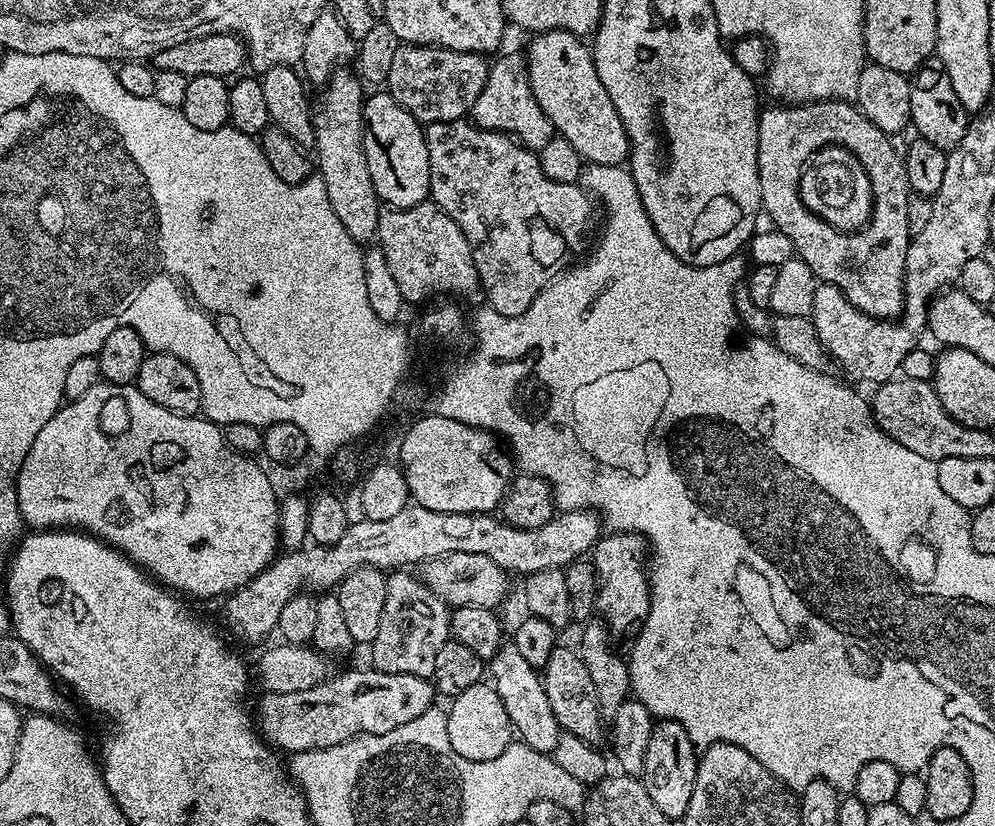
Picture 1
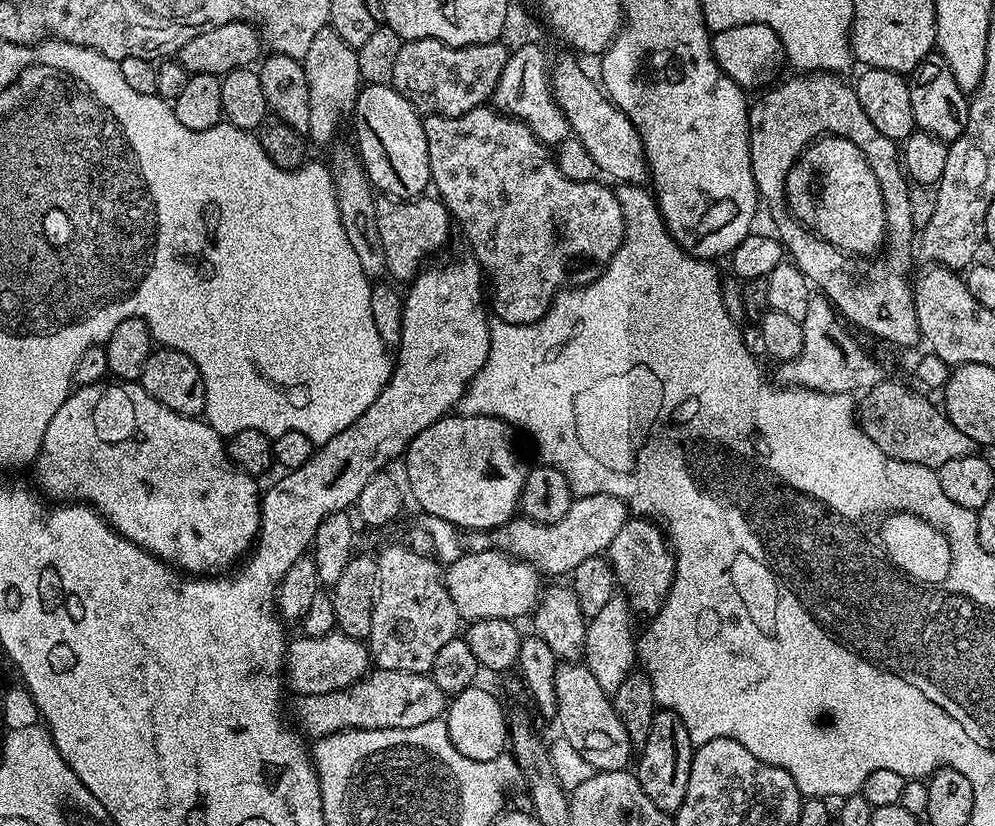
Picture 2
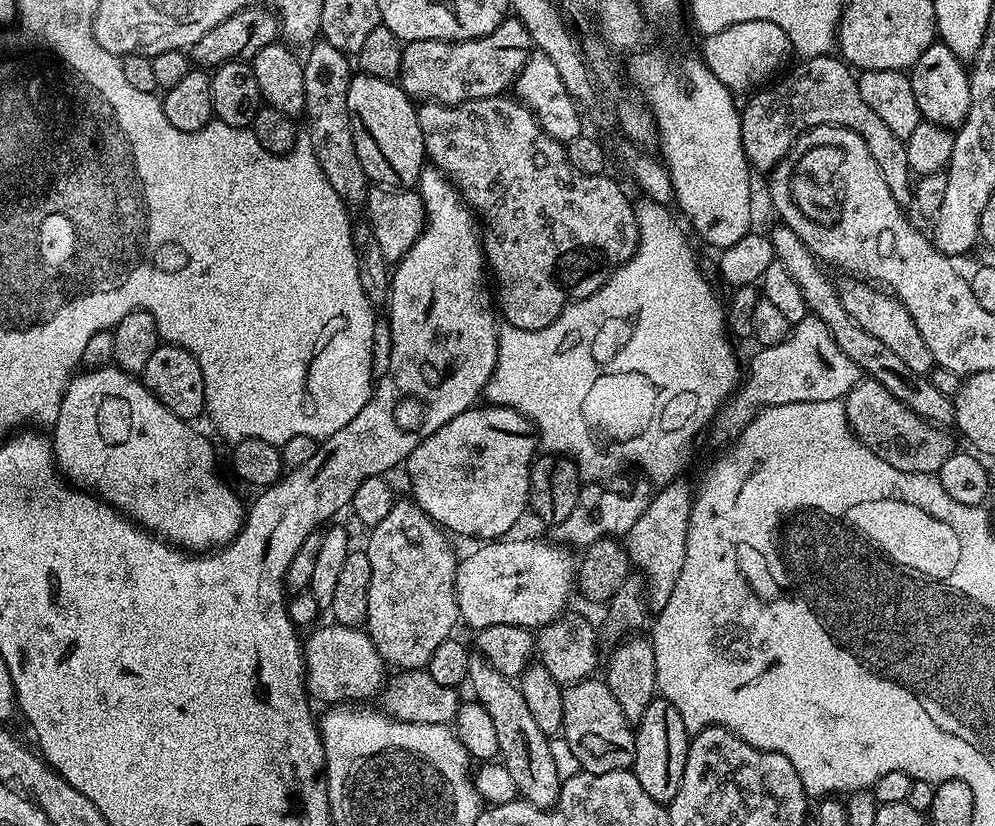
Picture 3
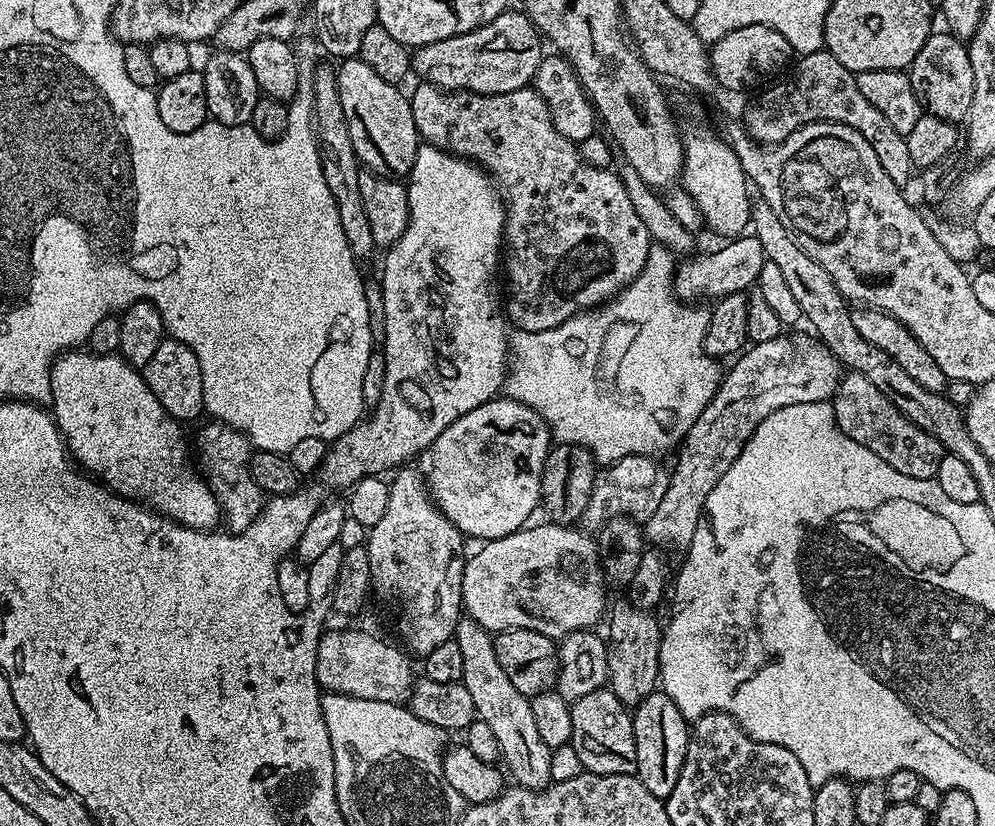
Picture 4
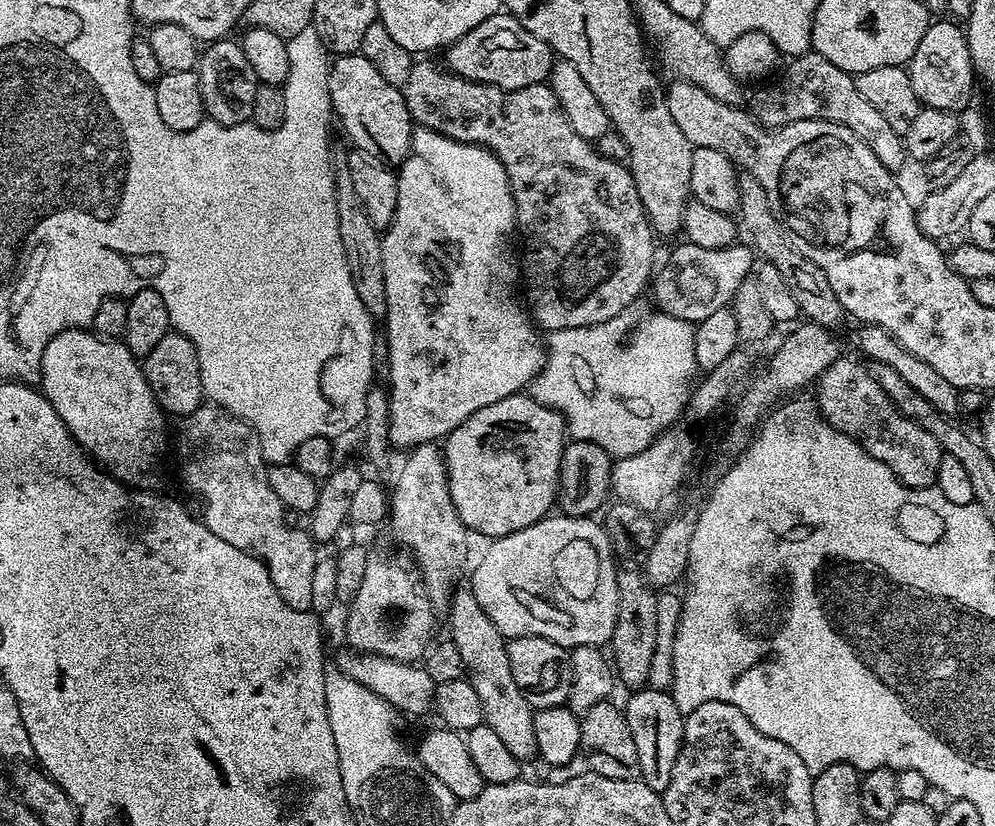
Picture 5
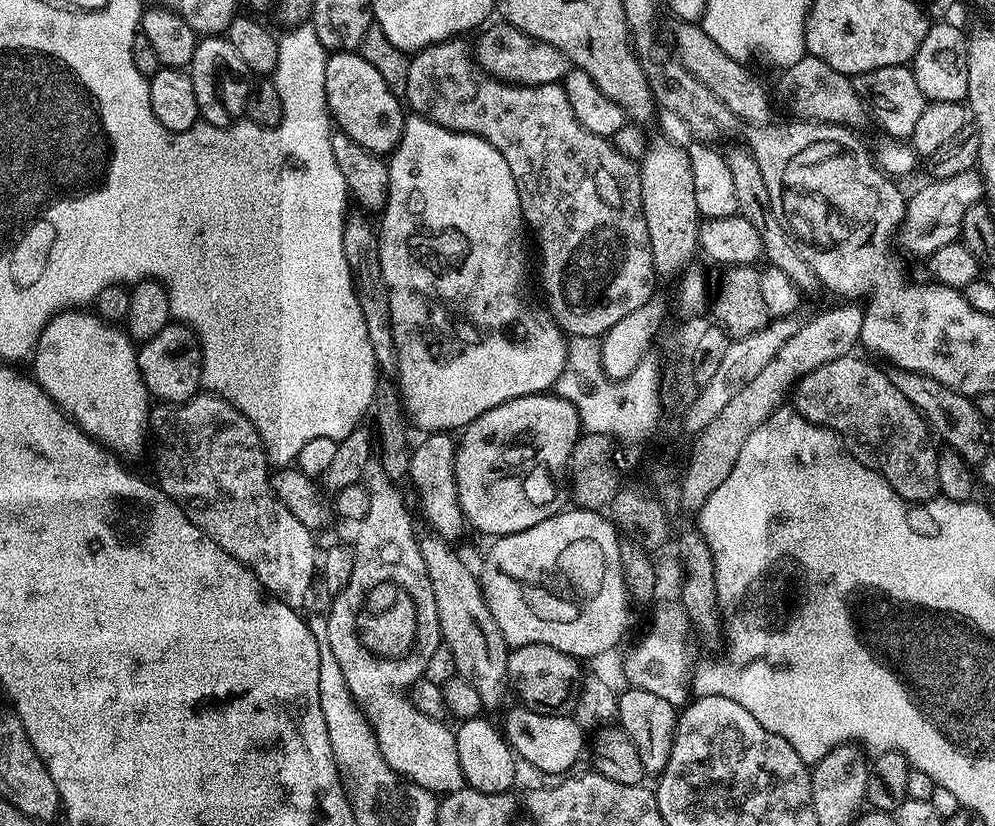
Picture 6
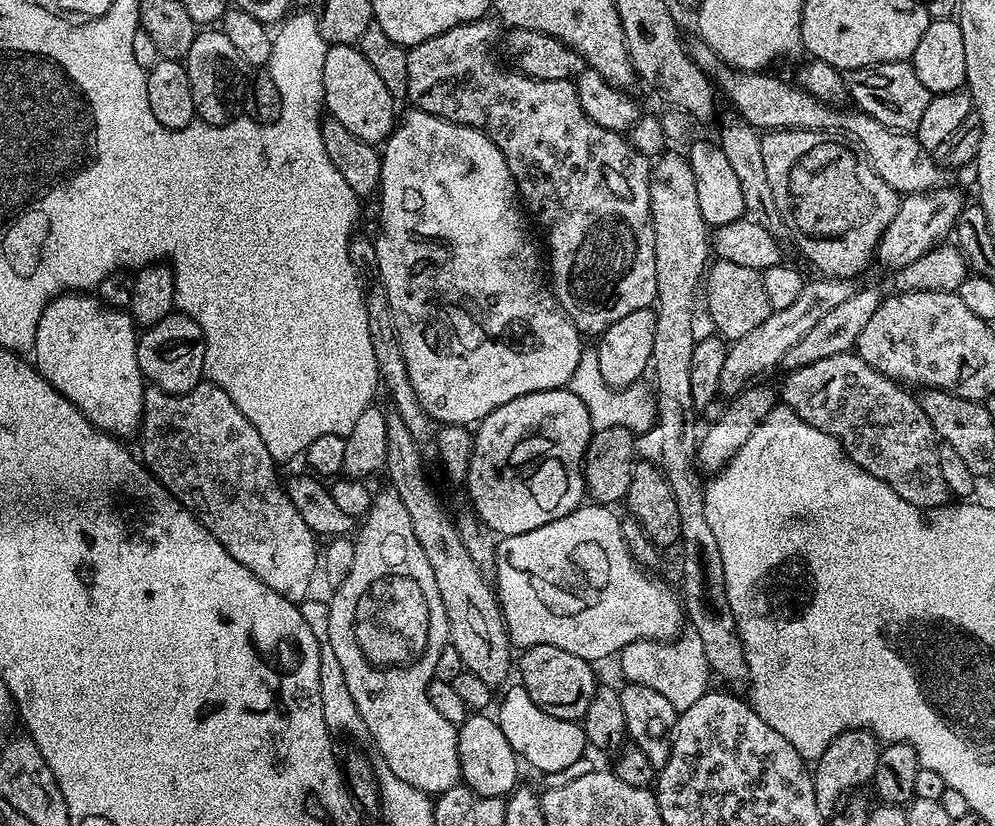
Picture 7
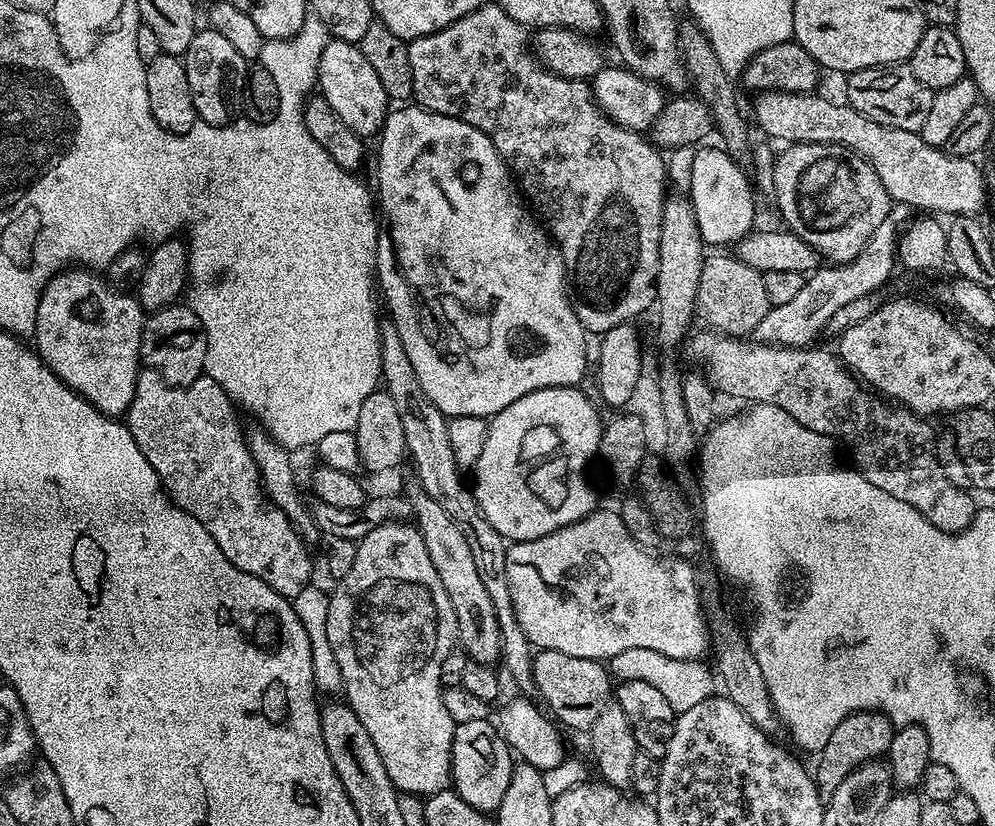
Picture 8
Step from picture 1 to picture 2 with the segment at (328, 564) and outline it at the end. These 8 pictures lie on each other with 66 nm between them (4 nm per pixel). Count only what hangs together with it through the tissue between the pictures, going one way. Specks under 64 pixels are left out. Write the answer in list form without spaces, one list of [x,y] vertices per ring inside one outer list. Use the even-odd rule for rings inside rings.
[[[607,492],[577,496],[573,499],[570,510],[566,515],[558,518],[553,524],[536,524],[527,518],[513,518],[502,526],[486,532],[474,532],[454,526],[442,518],[424,514],[419,517],[420,532],[429,544],[431,555],[445,565],[452,564],[459,556],[467,552],[505,552],[507,556],[514,556],[532,565],[537,572],[548,578],[564,578],[580,565],[586,558],[604,556],[610,542],[622,530],[622,526],[630,518],[630,509],[617,496],[610,496]]]

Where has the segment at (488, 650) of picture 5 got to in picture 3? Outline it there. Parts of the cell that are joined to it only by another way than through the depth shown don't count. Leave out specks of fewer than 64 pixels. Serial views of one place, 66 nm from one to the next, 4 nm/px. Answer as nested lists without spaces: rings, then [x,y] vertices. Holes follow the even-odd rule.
[[[478,656],[469,657],[467,674],[467,683],[475,694],[475,701],[493,719],[494,730],[498,735],[499,757],[504,768],[509,770],[519,797],[539,808],[555,807],[559,803],[563,781],[555,767],[549,737],[542,734],[542,730],[531,717],[519,687],[507,677],[498,674]]]

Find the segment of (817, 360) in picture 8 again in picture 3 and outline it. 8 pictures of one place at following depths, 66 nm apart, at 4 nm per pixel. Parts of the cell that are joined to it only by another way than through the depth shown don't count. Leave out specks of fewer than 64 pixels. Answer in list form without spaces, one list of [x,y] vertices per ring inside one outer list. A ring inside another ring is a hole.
[[[861,379],[848,391],[842,401],[846,410],[848,425],[856,437],[866,445],[878,458],[890,462],[894,470],[903,472],[939,473],[942,462],[950,454],[948,436],[943,427],[937,426],[907,408],[886,386],[876,380]]]

